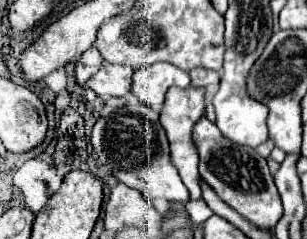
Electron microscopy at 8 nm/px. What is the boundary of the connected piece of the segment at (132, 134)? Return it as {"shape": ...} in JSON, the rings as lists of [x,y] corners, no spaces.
{"shape":[[[140,103],[136,111],[128,111],[128,107],[120,107],[112,115],[100,117],[92,129],[90,141],[102,165],[120,183],[140,189],[146,201],[188,199],[188,189],[184,187],[176,167],[170,163],[170,149],[162,125],[158,125],[158,113],[152,111],[148,105]]]}

